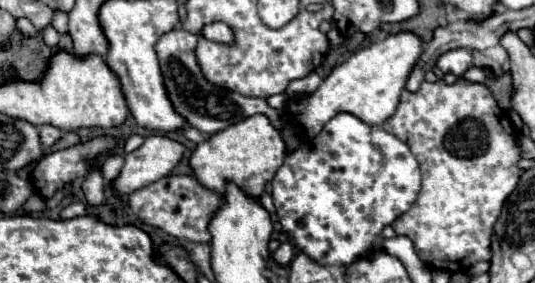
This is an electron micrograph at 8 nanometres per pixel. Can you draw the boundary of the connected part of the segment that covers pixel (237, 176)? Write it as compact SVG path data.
M252 115L242 123L234 123L218 133L214 133L208 141L200 143L190 157L190 165L194 169L196 179L220 195L224 193L226 181L234 181L248 195L260 197L264 193L264 185L274 179L274 171L286 159L286 143L282 133L266 119L266 115Z

